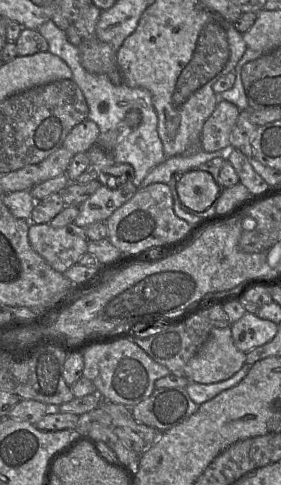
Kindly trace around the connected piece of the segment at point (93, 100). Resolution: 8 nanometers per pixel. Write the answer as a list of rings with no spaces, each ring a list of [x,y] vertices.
[[[51,19],[37,29],[47,40],[49,52],[60,57],[71,69],[72,80],[79,86],[88,104],[88,119],[97,124],[100,133],[117,130],[118,127],[121,129],[117,144],[113,148],[113,159],[116,164],[130,164],[134,168],[135,186],[146,187],[157,183],[169,185],[171,180],[177,182],[182,174],[216,157],[227,161],[229,149],[215,152],[199,150],[196,154],[166,158],[158,133],[158,116],[151,93],[143,88],[129,87],[125,83],[114,85],[107,75],[93,74],[85,70],[80,63],[78,47],[69,42],[65,30],[60,29]]]

